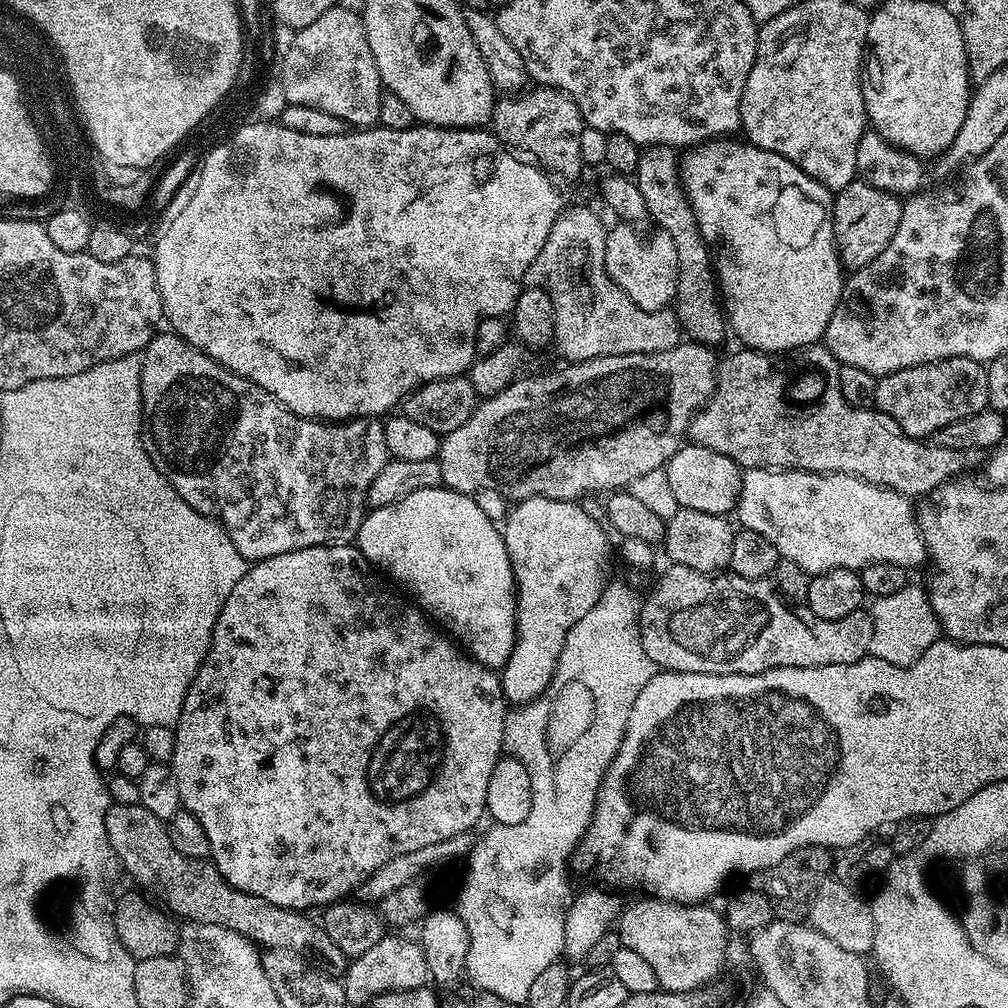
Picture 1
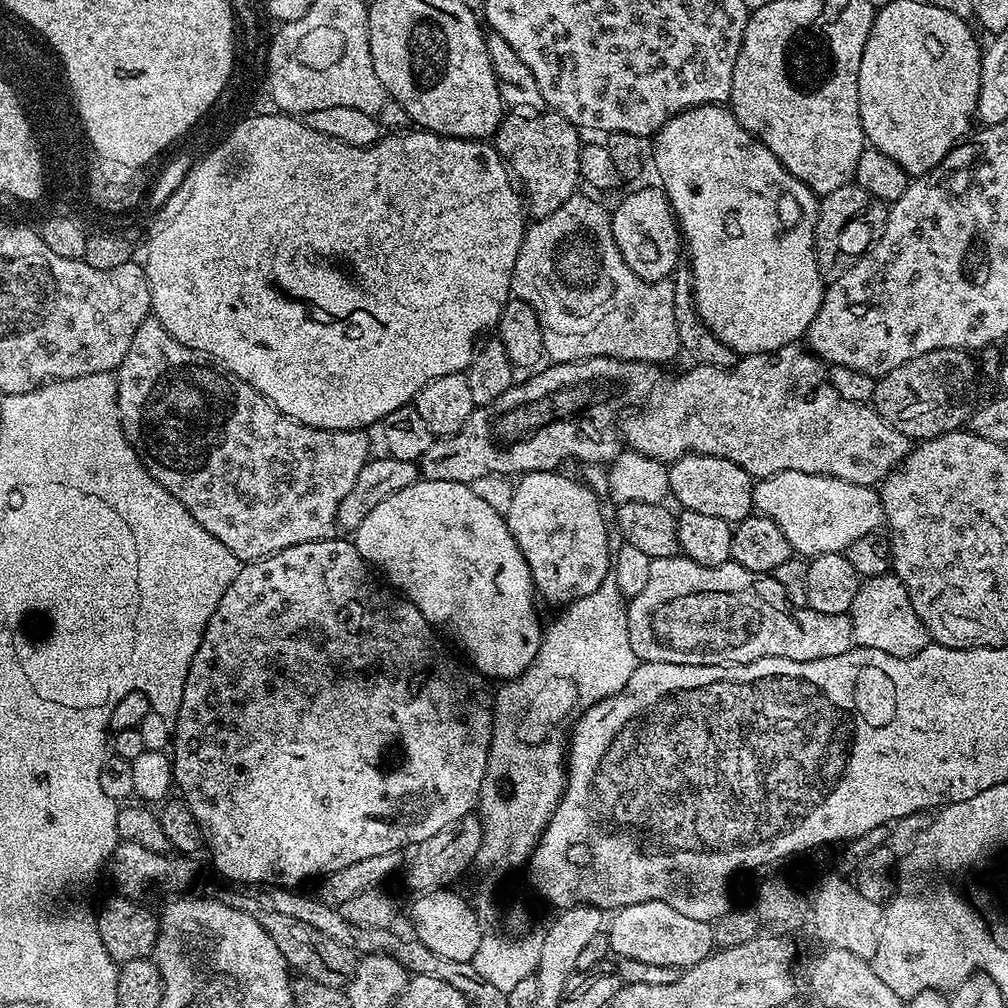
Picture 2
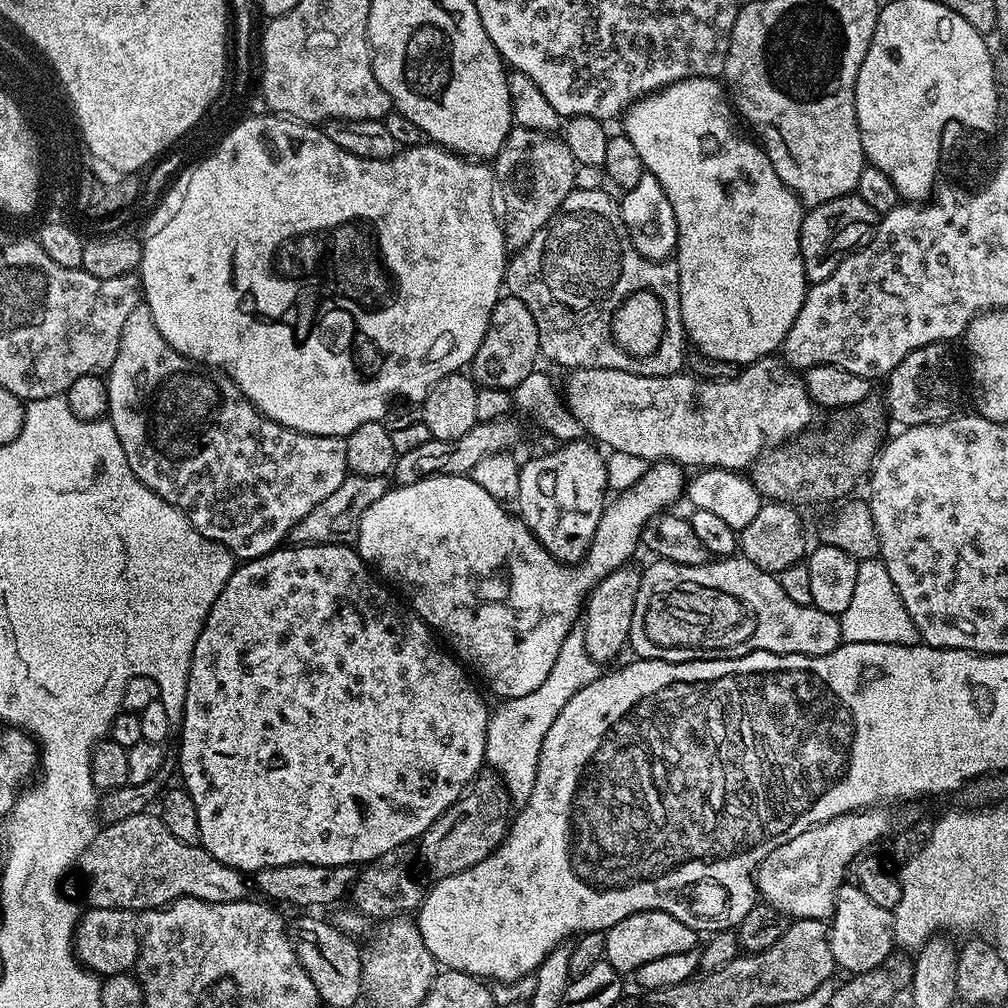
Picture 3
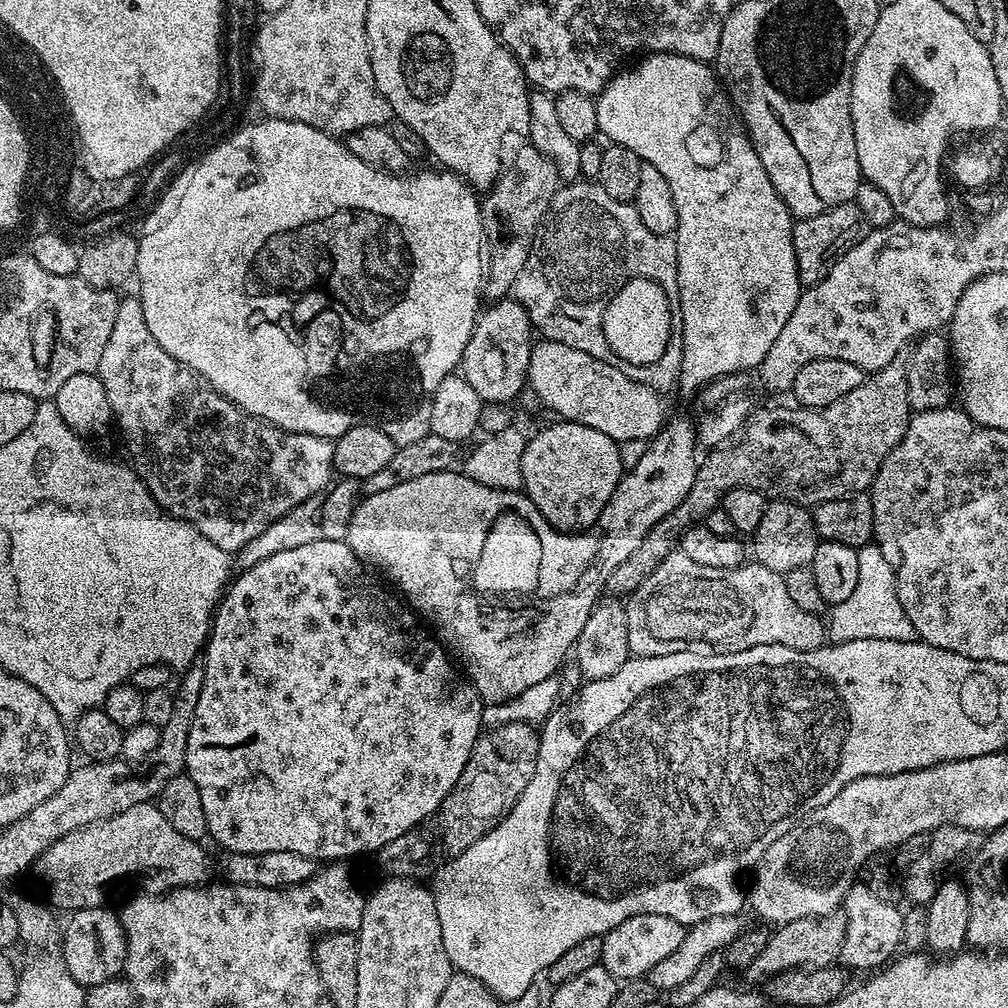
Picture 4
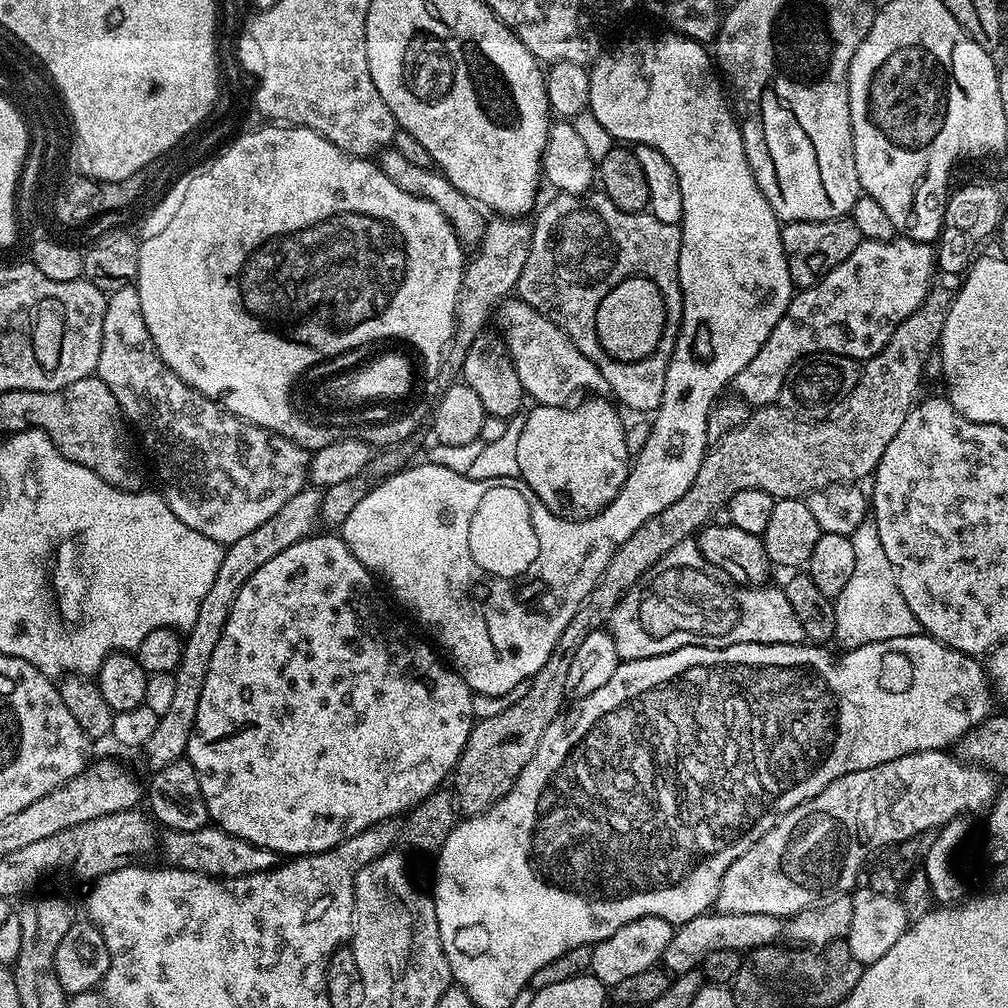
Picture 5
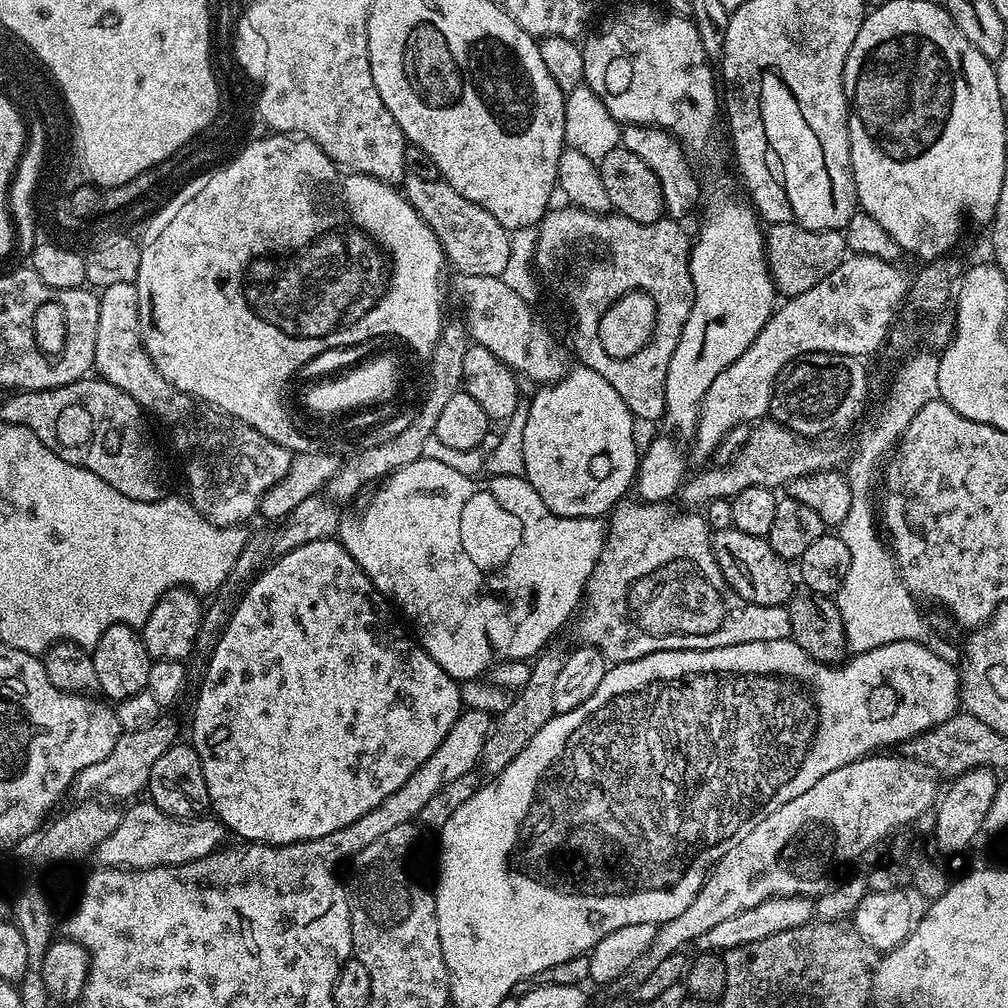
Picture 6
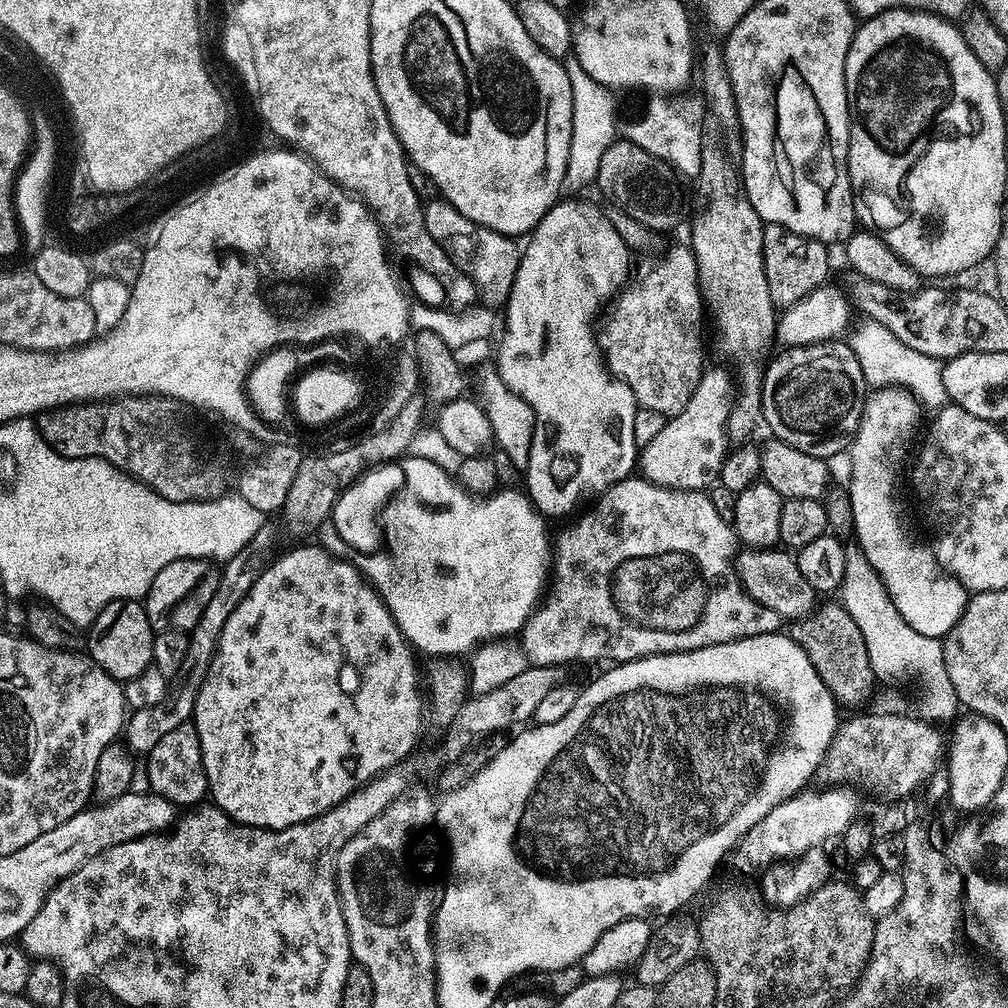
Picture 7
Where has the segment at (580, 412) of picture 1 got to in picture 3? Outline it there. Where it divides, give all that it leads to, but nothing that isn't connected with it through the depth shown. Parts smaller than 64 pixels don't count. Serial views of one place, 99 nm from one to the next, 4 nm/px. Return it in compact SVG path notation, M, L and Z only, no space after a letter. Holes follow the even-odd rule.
M507 414L496 420L477 422L473 428L466 430L466 434L462 434L462 438L431 439L422 442L422 446L414 446L414 450L399 453L392 466L391 479L401 485L413 484L431 476L463 476L471 473L472 468L482 462L482 458L515 449L515 444L520 440L520 424L513 416Z

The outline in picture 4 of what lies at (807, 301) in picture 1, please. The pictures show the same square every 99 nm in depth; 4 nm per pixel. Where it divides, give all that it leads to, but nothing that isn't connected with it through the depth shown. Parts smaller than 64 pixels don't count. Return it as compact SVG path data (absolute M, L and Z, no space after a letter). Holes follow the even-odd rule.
M654 52L654 53L651 53L651 54L648 54L648 55L645 55L645 56L644 56L644 57L643 57L643 59L641 59L641 60L644 60L644 61L642 61L642 62L641 62L641 64L636 64L636 65L634 65L634 66L633 66L633 68L628 68L628 69L626 69L626 70L625 70L625 72L624 72L624 69L623 69L623 70L620 70L620 71L617 71L617 73L616 73L616 75L615 75L615 76L613 76L613 78L612 78L612 80L611 80L611 82L609 82L609 83L608 83L608 84L607 84L607 85L606 85L606 87L605 87L605 88L603 88L603 89L602 89L602 91L600 91L600 92L599 92L599 93L598 93L598 95L597 95L597 96L596 96L596 97L595 97L595 102L596 102L596 114L597 114L597 116L598 116L598 132L599 132L599 135L600 135L600 136L601 136L601 137L602 137L602 136L603 136L603 135L604 135L604 136L605 136L605 138L606 138L606 139L605 139L605 141L608 141L608 142L611 142L611 143L613 143L613 144L621 144L621 145L622 145L622 146L626 146L626 150L634 150L634 154L638 154L638 158L639 158L639 159L640 159L640 161L641 161L641 162L643 162L643 163L645 163L645 164L649 164L649 165L650 165L650 166L654 166L654 170L658 170L658 174L662 174L662 178L666 178L666 182L667 182L667 184L668 184L668 185L670 185L670 194L674 194L674 206L675 206L675 207L676 207L676 209L677 209L677 210L678 210L678 222L677 222L677 223L676 223L676 231L675 231L675 233L674 233L674 239L675 239L675 241L676 241L676 249L677 249L677 250L678 250L678 298L679 298L679 299L680 299L680 305L681 305L681 306L682 306L682 342L683 342L683 343L684 343L684 345L683 345L683 346L682 346L682 366L681 366L681 367L680 367L680 379L679 379L679 381L678 381L678 388L679 388L679 391L681 391L681 390L682 390L682 391L684 391L684 392L694 392L694 394L696 394L696 393L699 393L699 392L700 392L700 391L701 391L701 389L702 389L702 388L704 388L704 386L705 386L705 385L707 385L707 384L709 384L709 383L711 383L711 381L712 381L712 380L716 380L716 379L720 379L720 378L722 378L722 377L723 377L723 376L724 376L724 375L730 375L730 374L734 374L734 373L735 373L735 372L748 372L748 371L749 371L749 370L756 370L756 369L759 369L759 366L760 366L760 363L761 363L761 362L762 362L762 358L766 358L766 354L767 354L767 352L768 352L768 351L769 351L769 350L770 350L770 346L774 346L774 342L775 342L775 341L776 341L776 339L778 339L778 334L779 334L779 333L780 333L780 332L781 332L781 331L782 331L782 326L786 326L786 321L787 321L787 320L789 320L789 319L790 319L790 314L794 314L794 306L795 306L795 305L796 305L796 303L797 303L797 302L798 302L798 298L799 298L799 297L800 297L800 293L801 293L801 291L802 291L802 285L801 285L801 282L800 282L800 279L799 279L799 278L798 278L798 266L797 266L797 265L796 265L796 259L795 259L795 258L794 258L794 238L793 238L793 237L792 237L792 225L793 225L793 223L794 223L794 217L793 217L793 215L792 215L792 211L790 211L790 210L789 210L789 208L788 208L788 207L787 207L787 206L786 206L786 202L782 202L782 198L781 198L781 197L780 197L780 195L779 195L779 194L778 194L778 190L774 190L774 186L773 186L773 185L772 185L772 183L771 183L771 182L770 182L770 174L766 174L766 166L762 166L762 158L758 158L758 154L757 154L757 153L756 153L756 147L754 147L754 146L753 146L753 145L752 145L752 138L751 138L751 136L749 136L749 135L748 135L748 133L747 133L747 131L746 131L746 129L745 129L745 127L744 127L744 125L743 125L743 123L742 123L742 121L741 121L741 119L740 119L740 117L739 117L739 115L738 115L738 113L737 113L737 111L736 111L736 109L735 109L735 107L734 107L734 105L733 105L733 103L732 103L732 101L731 101L731 99L730 99L730 97L729 97L729 95L728 95L728 93L727 93L727 91L726 91L726 89L725 89L725 87L724 87L724 85L723 85L723 83L721 83L721 81L720 81L720 80L719 80L719 79L718 79L718 76L717 76L717 73L716 73L716 72L715 72L715 71L713 71L713 69L712 69L712 68L711 68L711 67L709 67L709 65L708 65L708 64L707 64L707 63L705 63L705 61L702 61L702 60L695 60L695 59L694 59L694 58L686 58L686 57L685 57L685 56L679 56L679 55L678 55L678 54L670 54L670 53L669 53L669 52Z

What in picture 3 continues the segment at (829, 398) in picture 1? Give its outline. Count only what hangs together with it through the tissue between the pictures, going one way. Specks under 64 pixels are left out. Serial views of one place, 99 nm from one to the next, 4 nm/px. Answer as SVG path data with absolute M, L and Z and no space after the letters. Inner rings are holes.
M773 354L755 360L753 364L741 367L736 377L729 380L704 379L690 372L676 373L674 375L648 376L636 375L630 371L611 370L609 367L586 367L573 369L567 373L566 392L564 390L564 401L566 407L574 414L584 428L585 433L599 445L605 446L611 451L637 455L643 460L655 462L658 460L670 460L683 467L690 468L730 468L733 470L748 470L760 459L765 450L781 447L793 438L799 437L809 427L812 420L814 405L808 396L804 385L804 377L797 369L789 366L779 355Z

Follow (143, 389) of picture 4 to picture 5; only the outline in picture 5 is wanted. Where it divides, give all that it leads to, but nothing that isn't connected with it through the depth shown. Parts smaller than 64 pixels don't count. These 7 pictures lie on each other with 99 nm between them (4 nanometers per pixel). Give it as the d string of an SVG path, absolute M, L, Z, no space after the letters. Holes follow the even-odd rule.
M136 287L119 288L107 293L107 297L106 318L102 320L102 350L98 354L95 375L110 386L110 394L114 394L118 406L124 411L124 419L134 426L137 433L140 431L144 435L145 446L160 456L156 464L168 487L163 489L162 495L170 510L179 520L186 522L190 530L198 530L198 534L206 534L206 538L214 542L225 546L238 542L238 538L258 530L262 522L274 518L274 514L278 514L294 494L306 487L309 483L309 449L298 446L298 442L290 442L290 438L282 438L282 434L268 432L241 420L182 382L182 378L162 362L150 338L150 330L146 330L142 298L138 298Z

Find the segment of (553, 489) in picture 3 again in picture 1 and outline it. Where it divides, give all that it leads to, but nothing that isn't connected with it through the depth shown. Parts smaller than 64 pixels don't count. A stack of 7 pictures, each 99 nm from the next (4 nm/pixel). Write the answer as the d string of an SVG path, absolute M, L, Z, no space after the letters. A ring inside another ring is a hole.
M535 496L509 507L502 521L512 578L516 581L516 645L499 673L509 705L529 704L548 689L566 634L570 634L574 622L594 610L609 582L609 533L584 506L574 500Z

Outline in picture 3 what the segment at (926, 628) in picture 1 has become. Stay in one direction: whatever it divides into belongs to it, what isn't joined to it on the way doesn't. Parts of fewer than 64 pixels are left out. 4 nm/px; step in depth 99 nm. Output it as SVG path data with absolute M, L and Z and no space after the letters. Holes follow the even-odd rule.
M861 560L858 563L858 579L854 582L854 594L850 597L850 606L841 612L842 641L882 642L883 644L919 644L921 643L918 626L906 610L894 582L890 582L890 570L886 570L883 560Z

